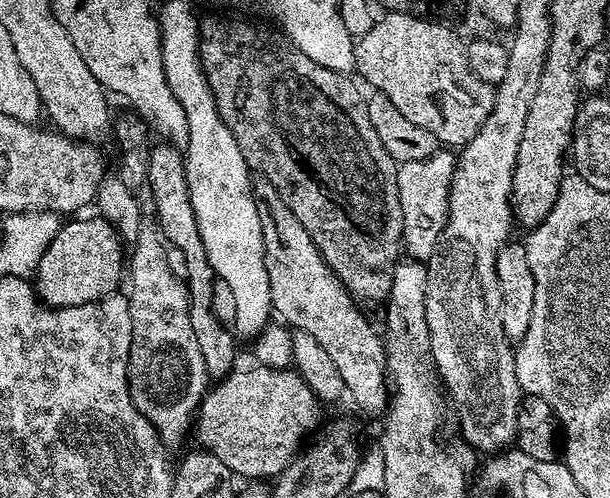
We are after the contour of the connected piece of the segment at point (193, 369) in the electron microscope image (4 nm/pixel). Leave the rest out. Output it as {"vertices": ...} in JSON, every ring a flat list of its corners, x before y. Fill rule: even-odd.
{"vertices":[[153,225,142,226,141,232,137,234,136,239,132,240,133,256,127,259,127,287,129,283,129,291,127,290,127,298,129,301,129,312,131,313,131,349,129,350,129,360,127,361,127,381,129,382,129,392,131,393,131,401,135,405,135,409,139,409,139,413,143,413,143,417,147,417,147,421,151,421,151,425,157,430,157,436,166,448,173,449,177,447,185,439,185,434,190,434,191,424,194,422,197,408,201,405,201,398,204,397,207,388,210,386,211,380,207,369,203,365,203,352,199,350,199,344,195,338,195,332,191,329,191,313,189,312,189,288,185,286,182,276,173,272,173,267,169,264,170,252,167,250,167,244,158,228]]}

